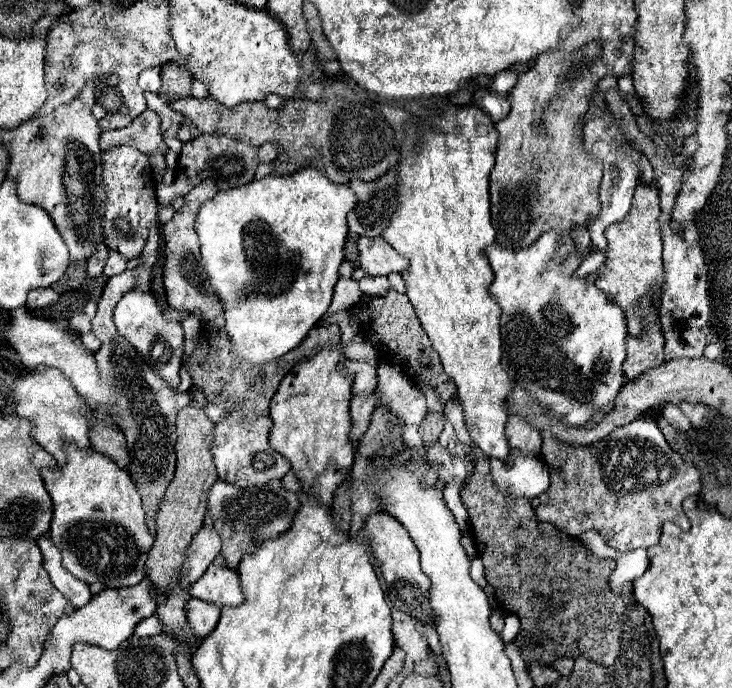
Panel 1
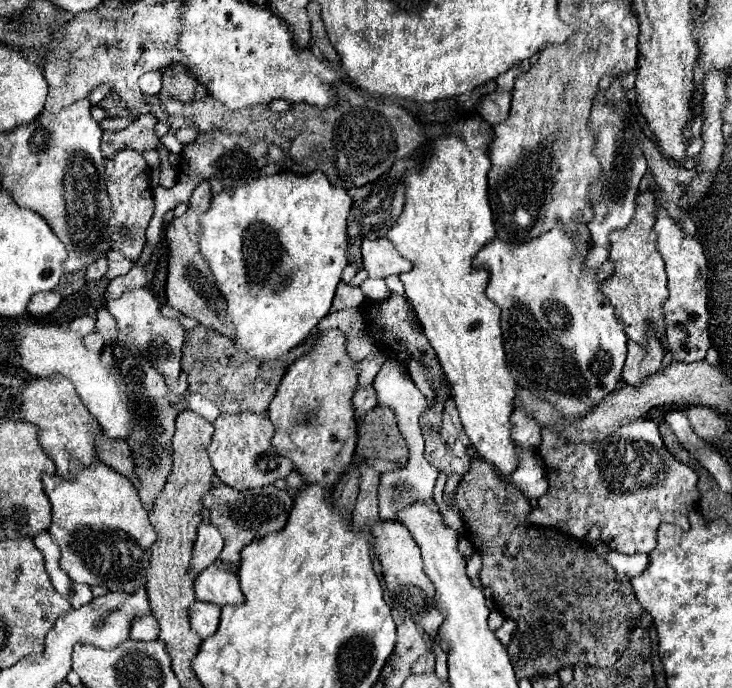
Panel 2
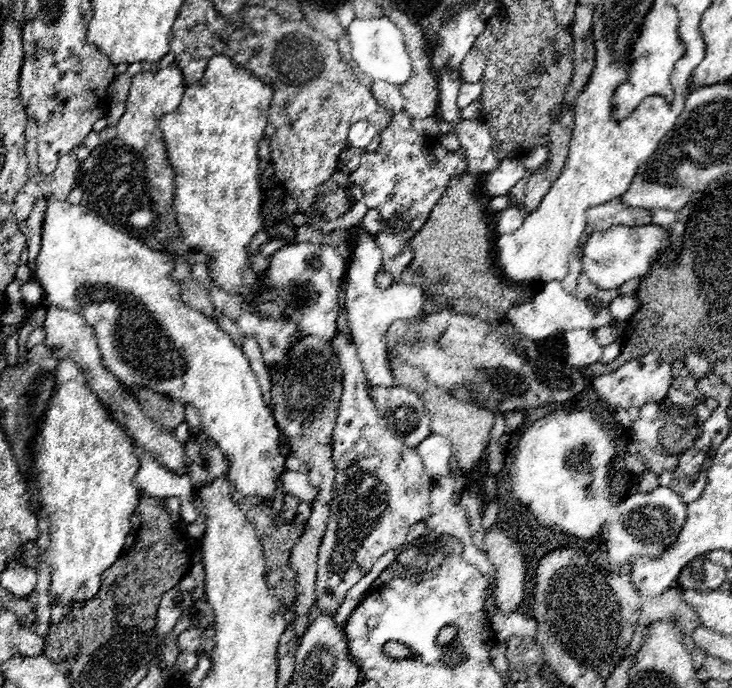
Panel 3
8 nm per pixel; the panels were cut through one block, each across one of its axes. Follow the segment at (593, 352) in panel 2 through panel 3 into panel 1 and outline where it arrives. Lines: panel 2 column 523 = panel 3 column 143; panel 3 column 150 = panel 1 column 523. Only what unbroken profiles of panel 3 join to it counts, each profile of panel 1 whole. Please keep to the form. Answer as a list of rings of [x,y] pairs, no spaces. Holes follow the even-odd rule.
[[[544,232],[538,242],[522,250],[506,250],[492,244],[486,250],[490,266],[494,270],[494,282],[490,294],[496,296],[502,308],[502,366],[510,378],[524,388],[538,404],[556,406],[548,408],[550,414],[566,426],[586,428],[594,420],[602,418],[614,406],[614,396],[624,386],[626,378],[622,372],[622,360],[626,356],[626,322],[624,312],[616,304],[606,300],[594,284],[584,278],[576,278],[562,264],[550,264],[556,246],[560,244],[558,234]]]

